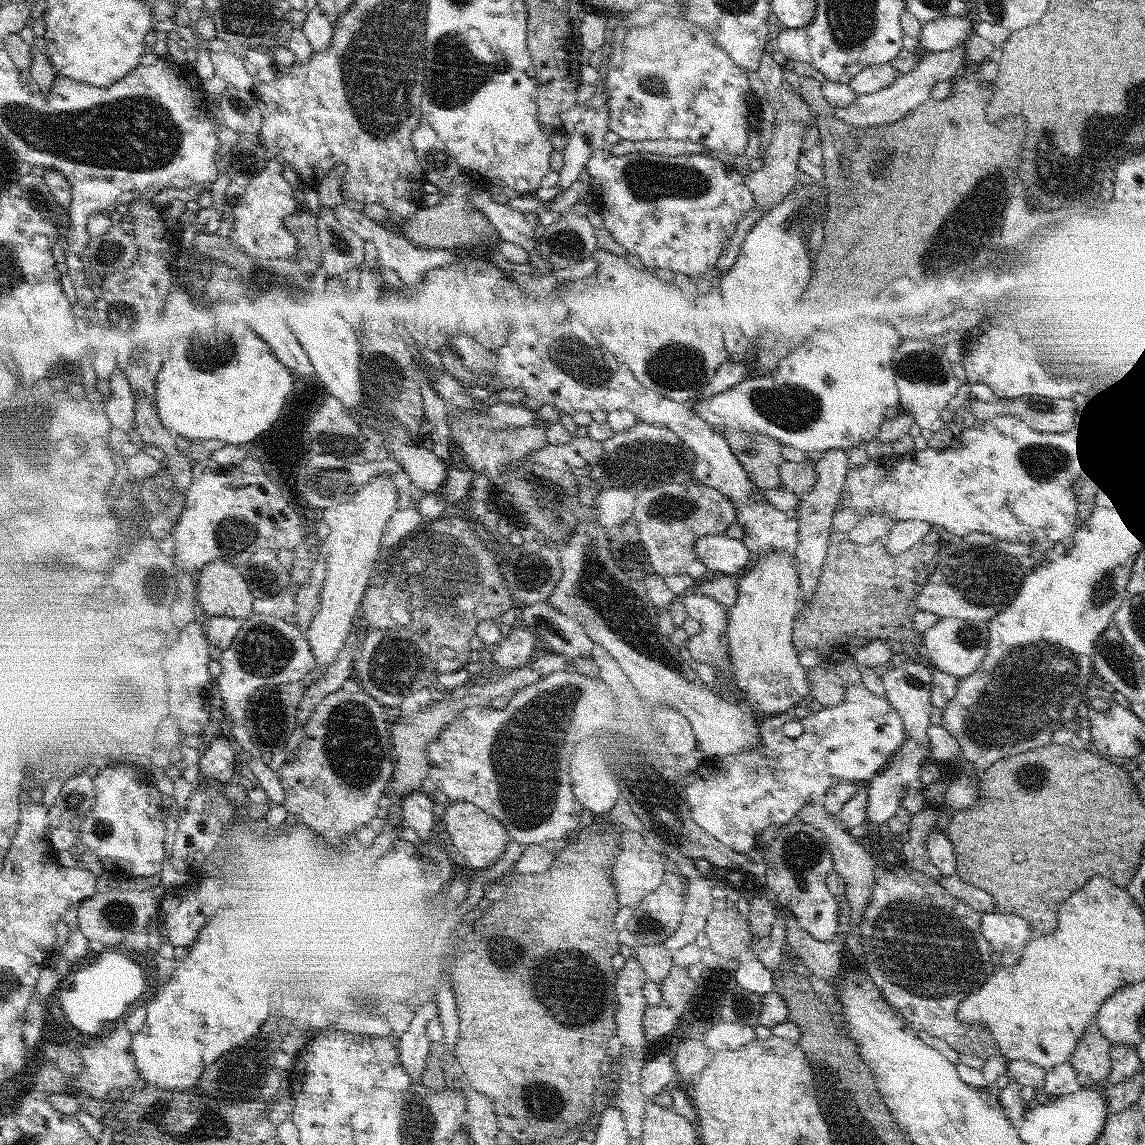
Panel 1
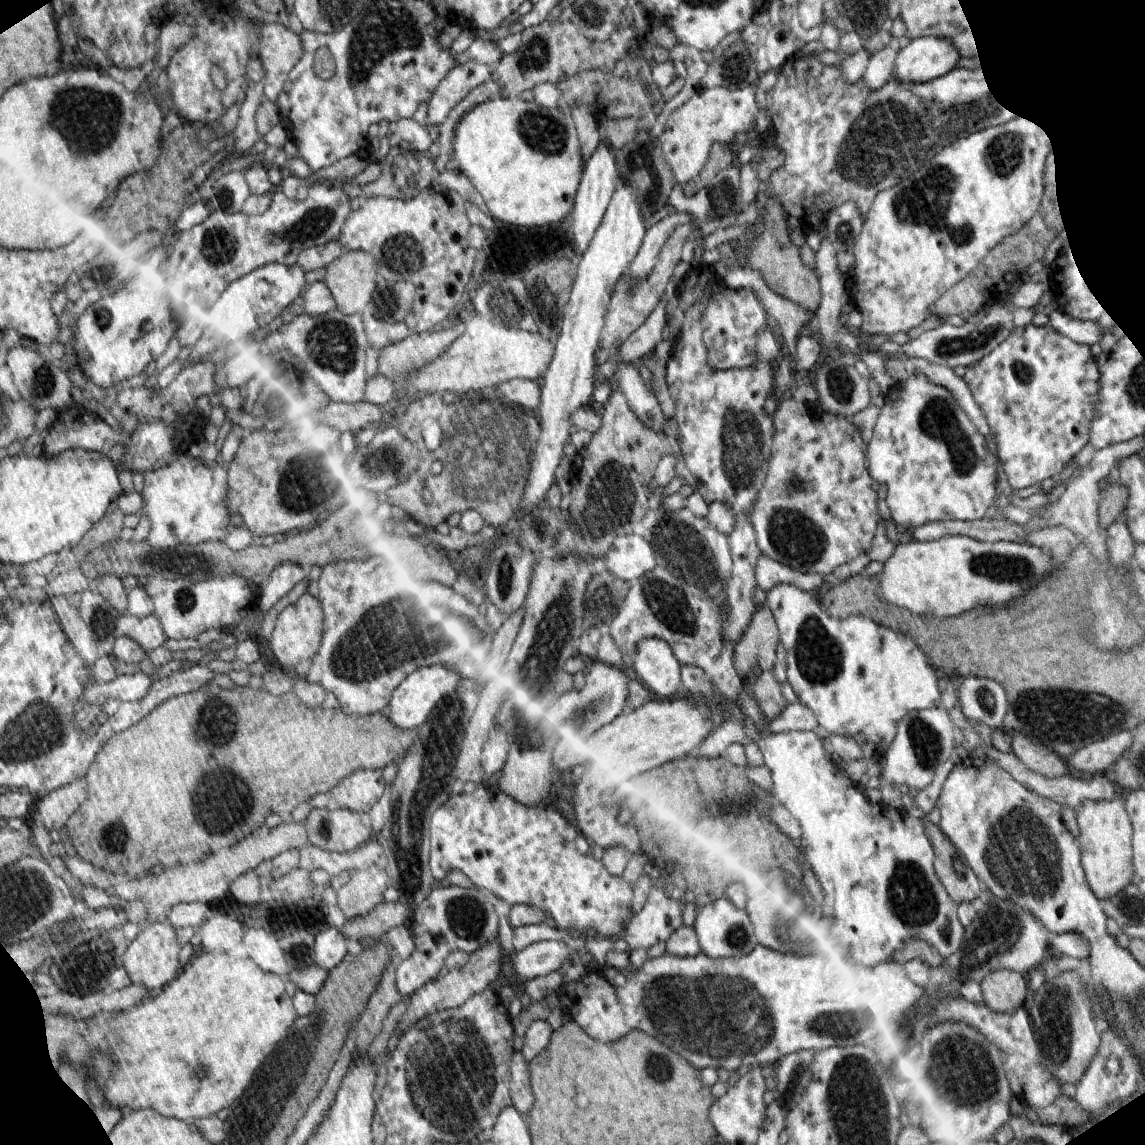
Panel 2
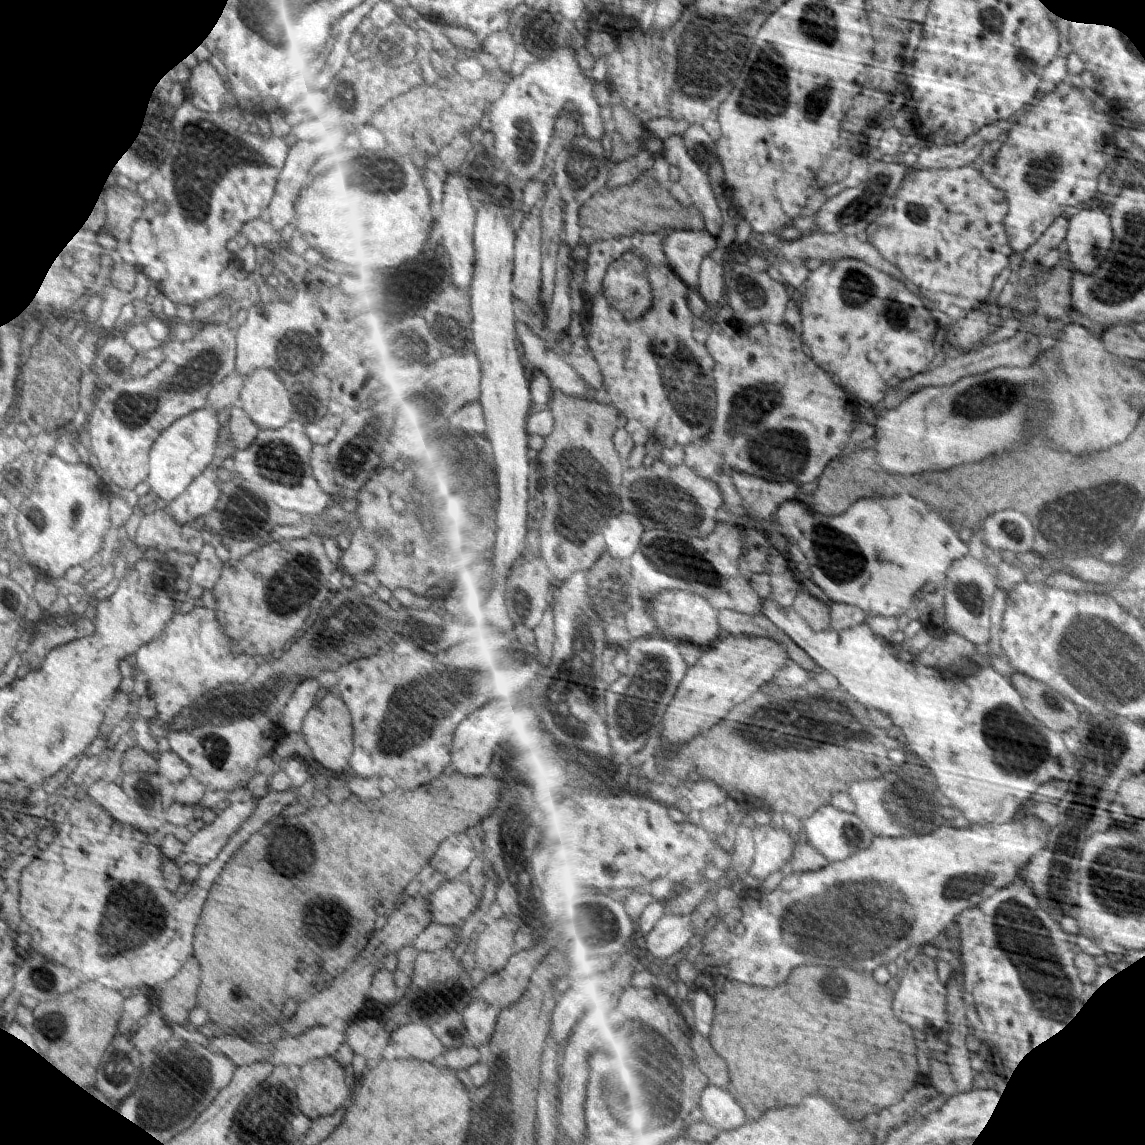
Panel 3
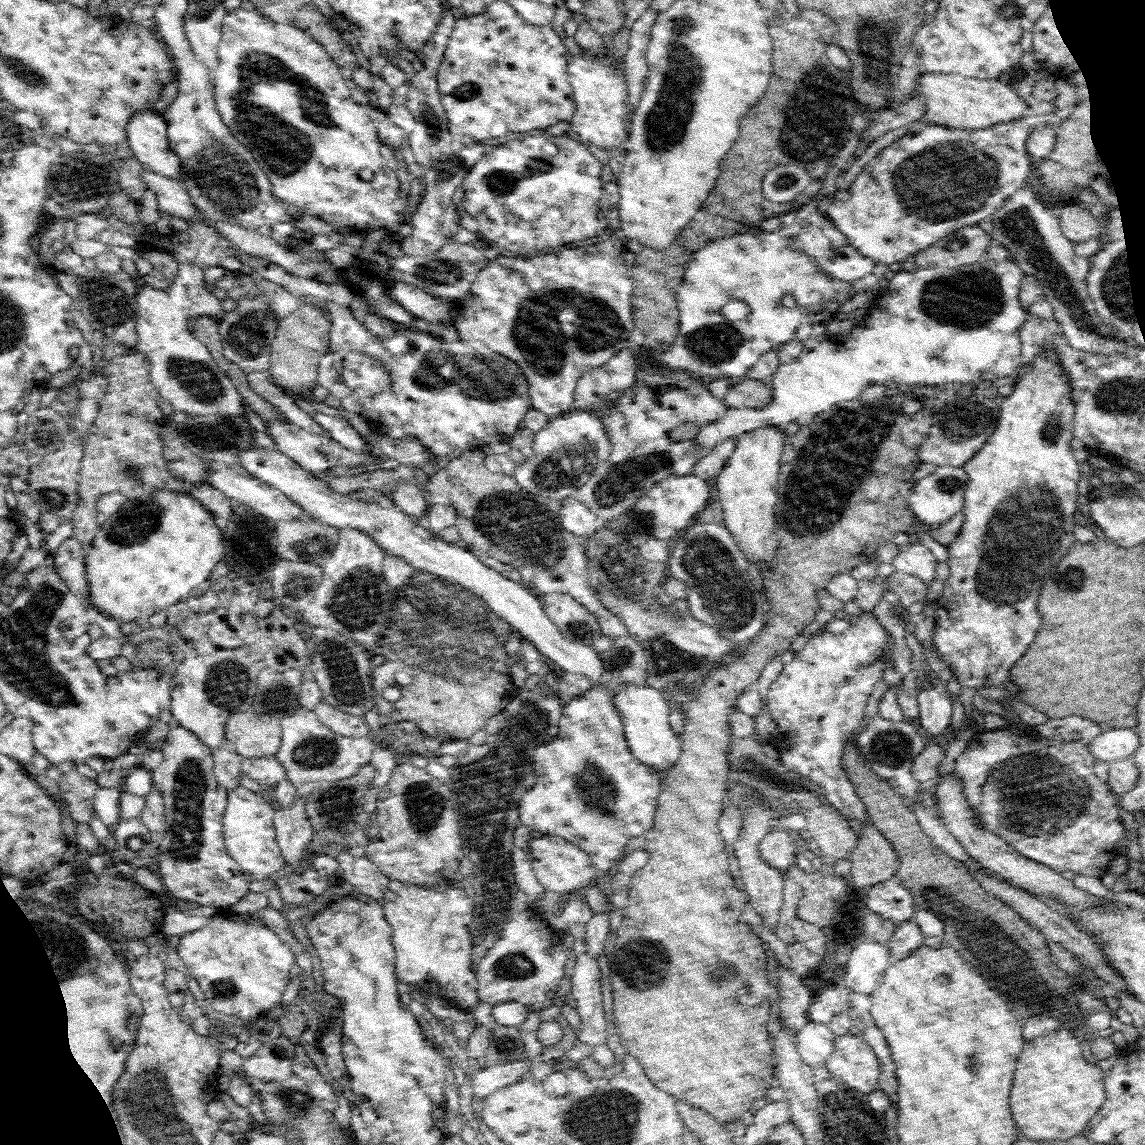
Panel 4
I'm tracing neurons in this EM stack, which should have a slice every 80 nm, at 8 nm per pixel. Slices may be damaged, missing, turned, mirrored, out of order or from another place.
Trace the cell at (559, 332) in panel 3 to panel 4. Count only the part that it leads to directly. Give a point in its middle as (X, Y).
(341, 432)

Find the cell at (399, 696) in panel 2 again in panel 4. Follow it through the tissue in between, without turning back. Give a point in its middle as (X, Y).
(645, 713)

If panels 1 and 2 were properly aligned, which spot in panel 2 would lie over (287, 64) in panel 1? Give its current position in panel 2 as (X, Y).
(841, 56)

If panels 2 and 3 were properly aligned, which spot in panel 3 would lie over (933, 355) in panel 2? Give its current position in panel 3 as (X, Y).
(830, 232)

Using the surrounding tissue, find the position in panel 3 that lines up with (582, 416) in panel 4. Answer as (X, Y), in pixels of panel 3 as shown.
(706, 486)

